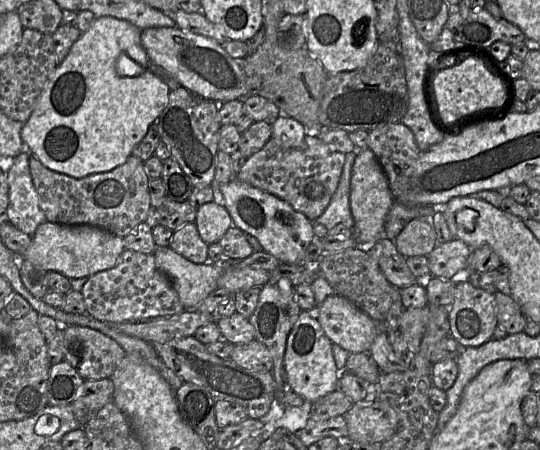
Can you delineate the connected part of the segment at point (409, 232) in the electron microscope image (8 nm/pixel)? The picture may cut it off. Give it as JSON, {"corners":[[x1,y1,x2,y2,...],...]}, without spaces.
{"corners":[[430,218,409,221,394,241,405,257,429,256,437,247,436,231]]}

